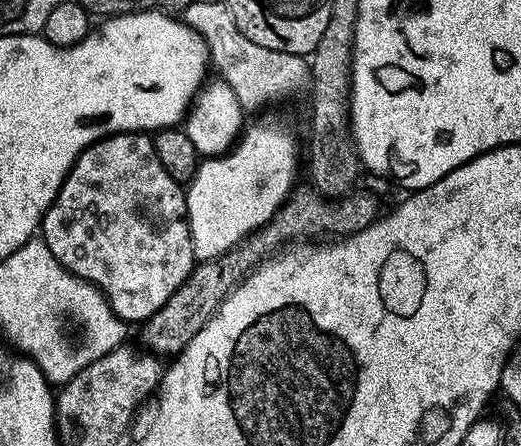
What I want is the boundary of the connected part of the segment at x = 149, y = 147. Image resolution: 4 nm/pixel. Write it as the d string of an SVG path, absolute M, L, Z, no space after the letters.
M115 132L113 136L99 140L97 144L90 145L78 155L77 162L71 166L70 173L62 183L62 188L56 194L52 206L46 211L46 216L40 225L40 239L46 243L48 250L52 250L54 257L67 270L79 276L81 280L87 280L89 284L95 284L97 288L101 288L102 293L106 295L106 301L110 303L110 309L123 322L131 322L130 320L141 322L156 314L156 310L160 310L160 306L164 306L164 302L168 302L168 298L176 294L176 290L186 281L196 263L190 237L189 218L186 215L186 193L183 185L174 180L172 174L168 174L168 170L164 170L164 166L160 164L153 139L140 132Z

